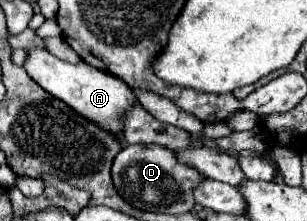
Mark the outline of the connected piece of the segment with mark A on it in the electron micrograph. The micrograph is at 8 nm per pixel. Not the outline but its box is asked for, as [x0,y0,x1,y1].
[24,48,136,136]

